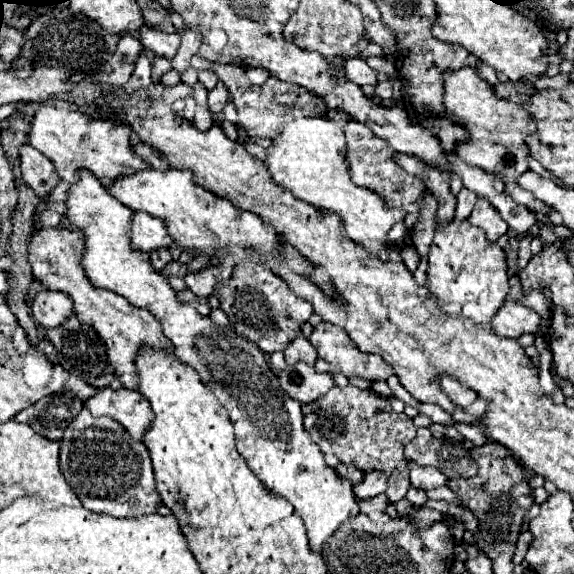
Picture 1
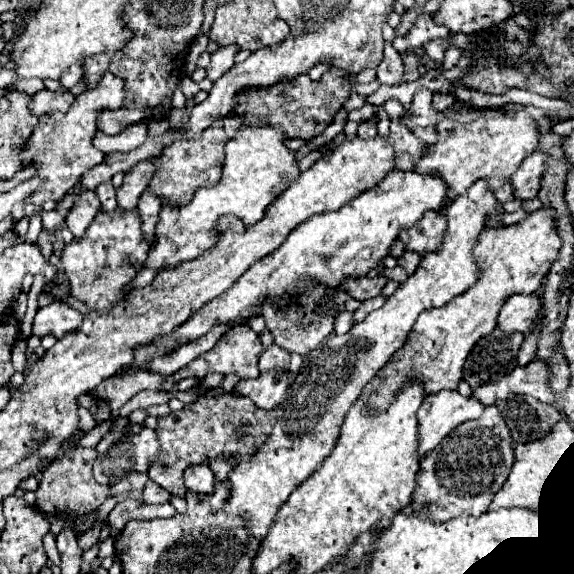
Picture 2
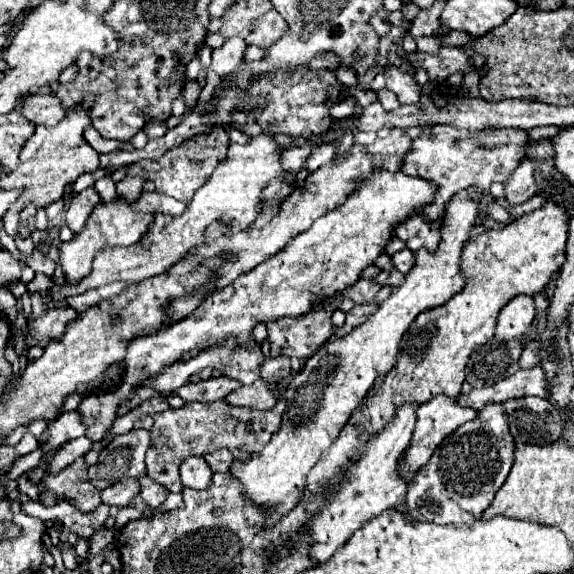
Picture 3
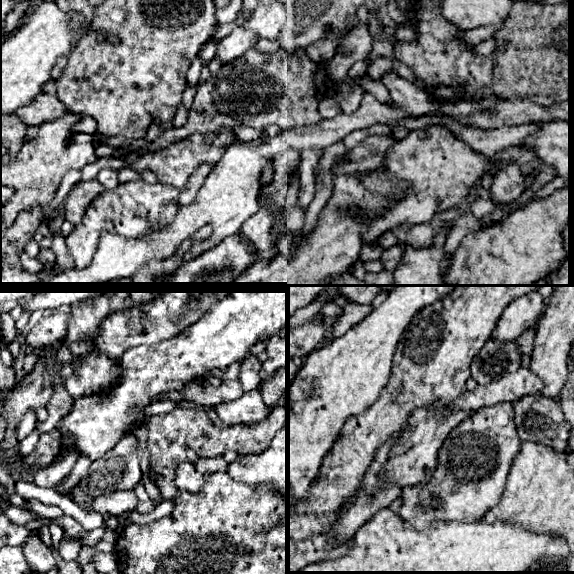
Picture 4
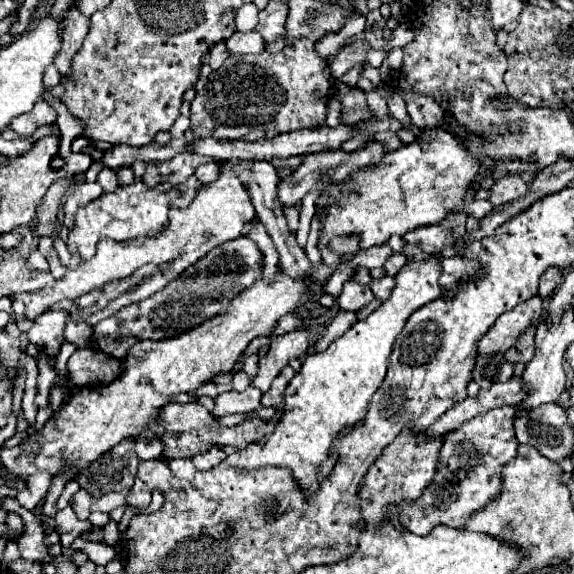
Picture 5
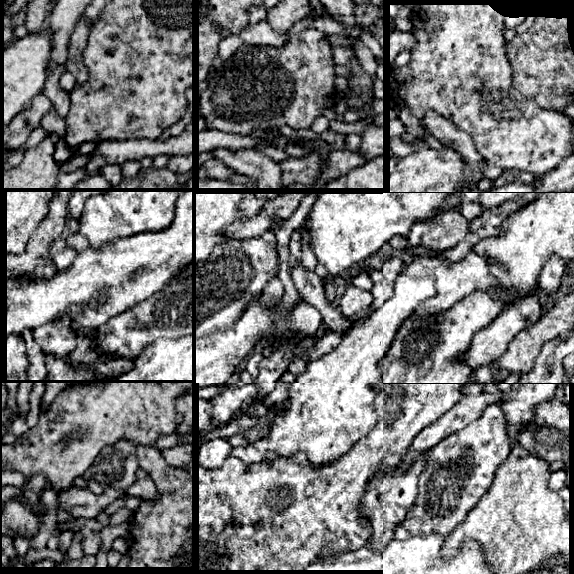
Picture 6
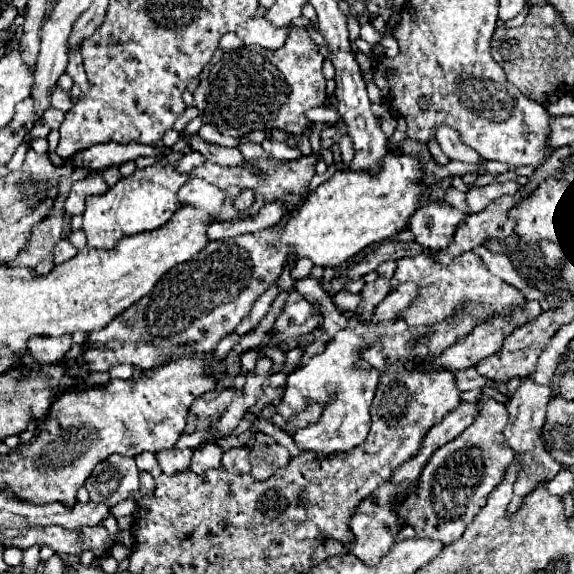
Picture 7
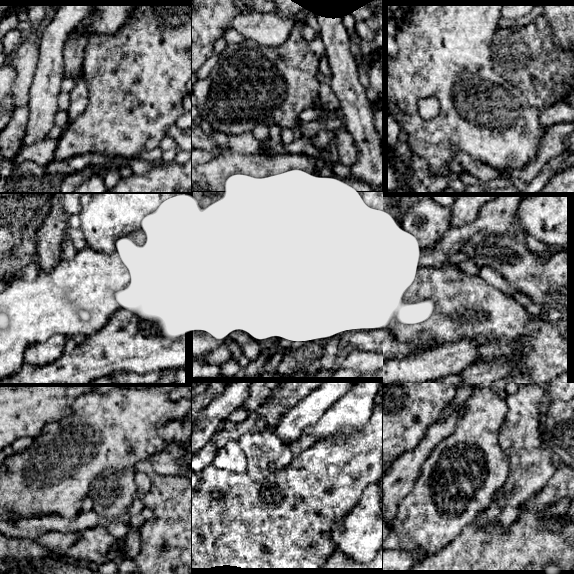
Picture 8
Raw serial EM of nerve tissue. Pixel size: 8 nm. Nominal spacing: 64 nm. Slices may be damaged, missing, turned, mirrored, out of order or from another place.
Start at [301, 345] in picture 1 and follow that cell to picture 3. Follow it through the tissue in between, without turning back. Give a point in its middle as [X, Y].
[276, 371]

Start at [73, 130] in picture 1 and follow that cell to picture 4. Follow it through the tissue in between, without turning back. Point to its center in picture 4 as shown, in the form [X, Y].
[434, 170]

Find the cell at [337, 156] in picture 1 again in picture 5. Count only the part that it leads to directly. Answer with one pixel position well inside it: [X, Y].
[218, 214]

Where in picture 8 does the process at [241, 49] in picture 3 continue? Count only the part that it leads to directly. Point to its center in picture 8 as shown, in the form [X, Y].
[267, 29]

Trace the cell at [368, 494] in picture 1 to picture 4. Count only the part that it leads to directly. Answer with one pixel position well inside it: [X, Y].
[186, 478]

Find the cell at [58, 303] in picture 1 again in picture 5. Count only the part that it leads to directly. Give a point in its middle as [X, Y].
[507, 329]

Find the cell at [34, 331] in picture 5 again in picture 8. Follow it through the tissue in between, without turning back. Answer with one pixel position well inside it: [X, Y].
[40, 355]

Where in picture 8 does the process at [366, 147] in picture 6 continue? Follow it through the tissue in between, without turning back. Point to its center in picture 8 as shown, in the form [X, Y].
[372, 168]

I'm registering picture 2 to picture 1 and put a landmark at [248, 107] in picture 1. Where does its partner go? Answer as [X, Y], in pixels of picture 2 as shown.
[325, 107]

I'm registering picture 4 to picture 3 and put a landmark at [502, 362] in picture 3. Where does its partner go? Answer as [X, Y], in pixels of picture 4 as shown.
[505, 358]

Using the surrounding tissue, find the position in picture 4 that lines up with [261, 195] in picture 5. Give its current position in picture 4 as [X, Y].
[262, 189]

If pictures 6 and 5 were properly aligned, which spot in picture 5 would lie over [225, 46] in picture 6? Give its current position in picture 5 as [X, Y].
[218, 50]

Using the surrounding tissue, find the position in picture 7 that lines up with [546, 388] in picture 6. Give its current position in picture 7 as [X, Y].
[551, 388]

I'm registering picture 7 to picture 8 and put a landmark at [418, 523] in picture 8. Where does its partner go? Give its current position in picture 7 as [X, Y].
[418, 527]

